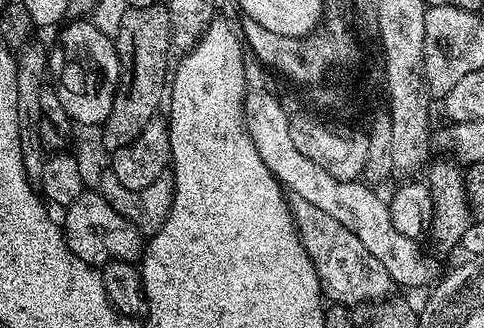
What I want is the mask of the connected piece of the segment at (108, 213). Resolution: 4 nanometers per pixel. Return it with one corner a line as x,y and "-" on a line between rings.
94,188
87,189
73,202
65,207
66,222
64,233
68,248
80,260
89,266
101,268
108,262
133,262
137,263
144,253
144,236
129,222
104,196

